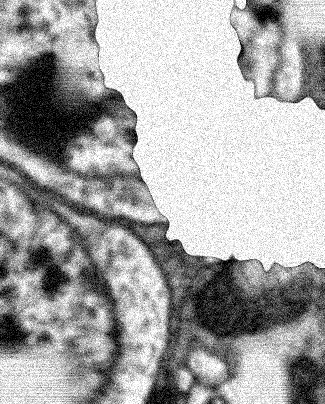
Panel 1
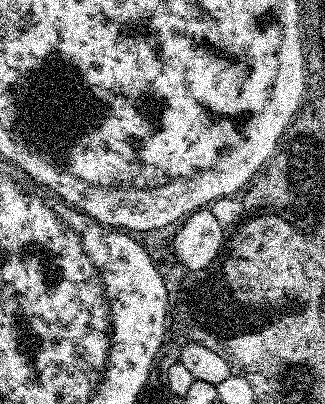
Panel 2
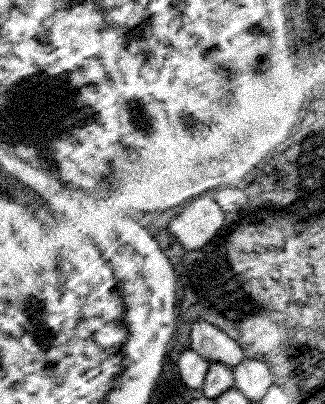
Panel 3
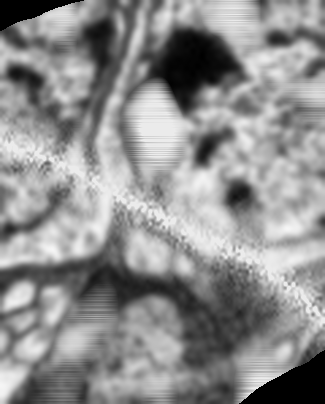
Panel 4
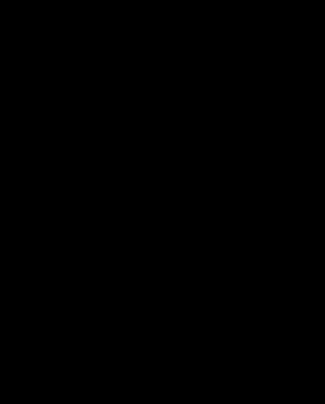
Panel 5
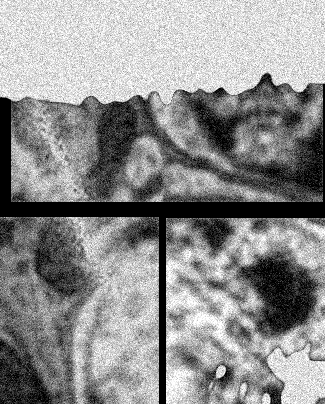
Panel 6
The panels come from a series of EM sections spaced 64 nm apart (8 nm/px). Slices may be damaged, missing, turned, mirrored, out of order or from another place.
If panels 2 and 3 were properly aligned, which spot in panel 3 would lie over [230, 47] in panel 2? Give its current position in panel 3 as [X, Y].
[211, 60]

